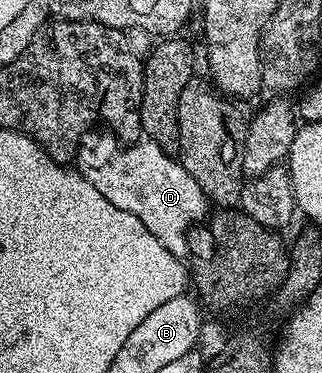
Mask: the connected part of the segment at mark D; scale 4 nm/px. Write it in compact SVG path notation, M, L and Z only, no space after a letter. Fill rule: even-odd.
M91 130L83 138L76 152L76 167L116 209L132 213L172 253L185 260L190 255L190 233L206 215L208 200L200 189L196 177L184 169L175 156L164 153L160 145L149 141L139 141L123 145L118 136L109 130Z

